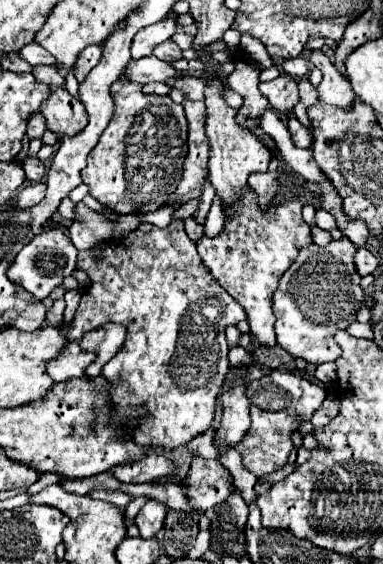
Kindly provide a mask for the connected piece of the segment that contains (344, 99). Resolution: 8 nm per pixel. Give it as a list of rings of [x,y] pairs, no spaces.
[[[309,50],[309,62],[323,72],[323,80],[317,88],[319,100],[323,100],[331,106],[349,108],[355,98],[355,92],[351,90],[351,84],[347,82],[347,78],[343,78],[343,74],[337,70],[337,66],[329,60],[329,56],[321,50]]]

